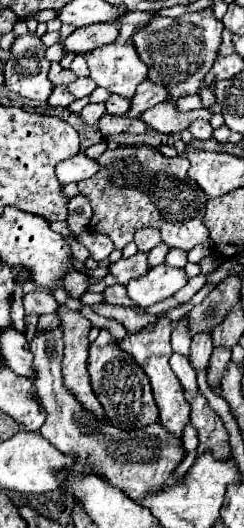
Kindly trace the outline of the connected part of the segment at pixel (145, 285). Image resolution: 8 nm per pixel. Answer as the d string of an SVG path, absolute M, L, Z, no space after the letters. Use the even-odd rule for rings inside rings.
M160 264L156 268L150 268L150 272L140 280L128 282L126 290L128 290L128 296L138 306L146 308L174 296L182 286L186 286L186 282L188 282L188 276L184 268L172 268L168 264Z

